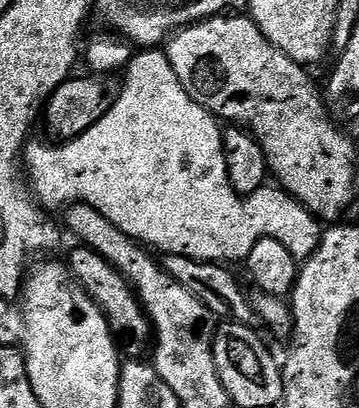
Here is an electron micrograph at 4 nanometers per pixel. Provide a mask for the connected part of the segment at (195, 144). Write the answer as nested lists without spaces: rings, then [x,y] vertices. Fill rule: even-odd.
[[[156,47],[137,52],[132,60],[128,62],[124,75],[125,77],[122,77],[122,88],[114,107],[110,107],[107,115],[102,119],[98,119],[98,123],[94,123],[94,127],[90,127],[90,131],[86,131],[81,137],[76,137],[72,141],[63,143],[43,145],[42,142],[36,141],[33,145],[32,142],[25,144],[22,152],[22,165],[26,170],[26,180],[36,200],[40,202],[45,210],[53,211],[52,209],[57,209],[57,211],[60,211],[73,203],[89,205],[94,207],[94,211],[98,211],[106,219],[110,219],[110,223],[114,223],[114,227],[118,227],[118,231],[122,231],[134,241],[139,241],[141,245],[149,250],[157,251],[156,249],[161,249],[161,254],[186,255],[186,259],[194,259],[195,261],[211,261],[213,263],[247,262],[250,251],[254,248],[254,243],[263,237],[266,239],[278,239],[278,243],[282,243],[282,247],[286,247],[286,251],[290,251],[290,255],[294,255],[297,259],[311,257],[312,252],[320,246],[322,236],[321,222],[299,204],[290,203],[288,194],[279,187],[273,187],[273,189],[265,187],[245,198],[234,191],[224,162],[224,135],[221,122],[213,117],[207,109],[203,109],[185,91],[178,79],[178,75],[174,75],[167,52]]]

